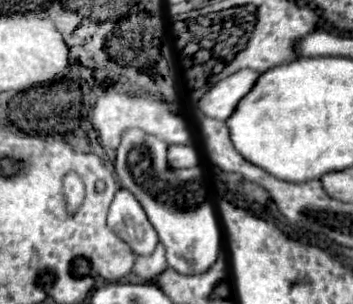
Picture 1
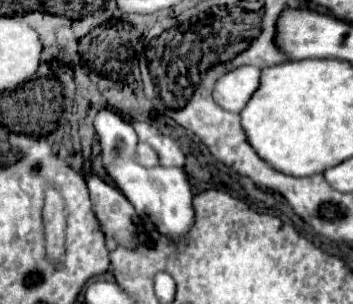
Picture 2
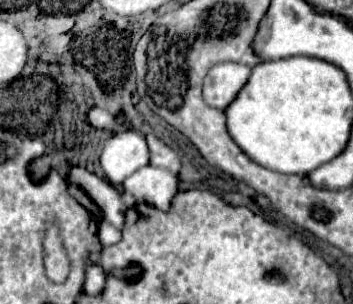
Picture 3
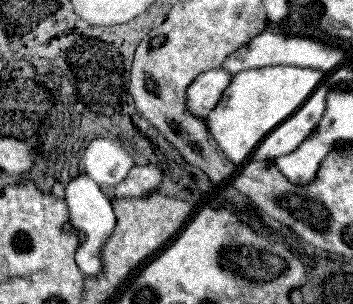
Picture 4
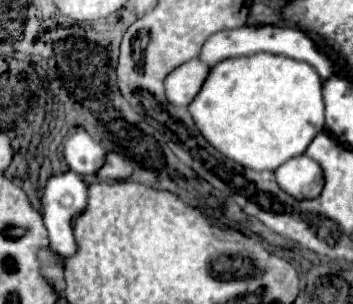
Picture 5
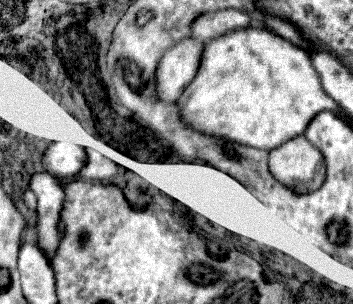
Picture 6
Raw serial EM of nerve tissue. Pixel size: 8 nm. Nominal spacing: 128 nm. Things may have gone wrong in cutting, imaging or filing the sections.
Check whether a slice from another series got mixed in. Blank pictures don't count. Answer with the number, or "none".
none

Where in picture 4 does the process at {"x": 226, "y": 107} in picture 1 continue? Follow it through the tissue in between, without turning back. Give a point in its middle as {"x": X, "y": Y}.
{"x": 207, "y": 91}

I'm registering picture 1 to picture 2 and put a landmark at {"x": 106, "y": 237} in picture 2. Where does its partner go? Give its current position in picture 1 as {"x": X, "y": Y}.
{"x": 119, "y": 235}

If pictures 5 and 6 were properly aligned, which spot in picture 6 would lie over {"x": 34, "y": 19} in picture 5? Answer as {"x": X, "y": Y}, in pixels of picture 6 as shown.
{"x": 42, "y": 2}

